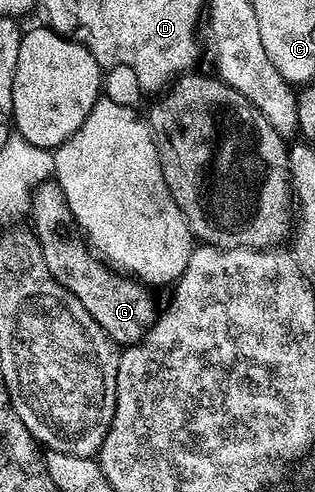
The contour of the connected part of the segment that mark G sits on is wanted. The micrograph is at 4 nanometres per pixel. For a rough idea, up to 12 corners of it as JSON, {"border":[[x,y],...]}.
{"border":[[57,181],[33,193],[54,279],[125,348],[150,331],[151,291],[91,253]]}

